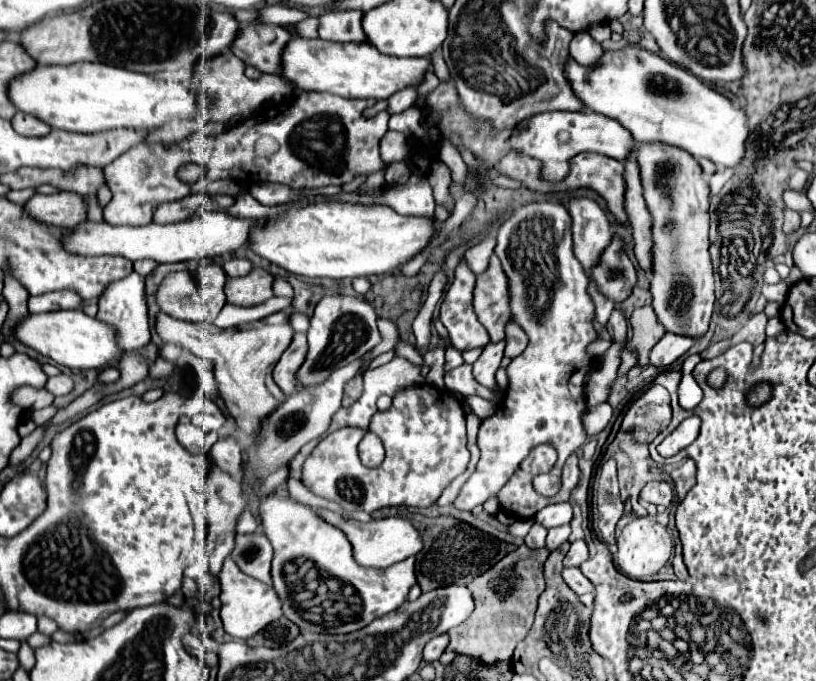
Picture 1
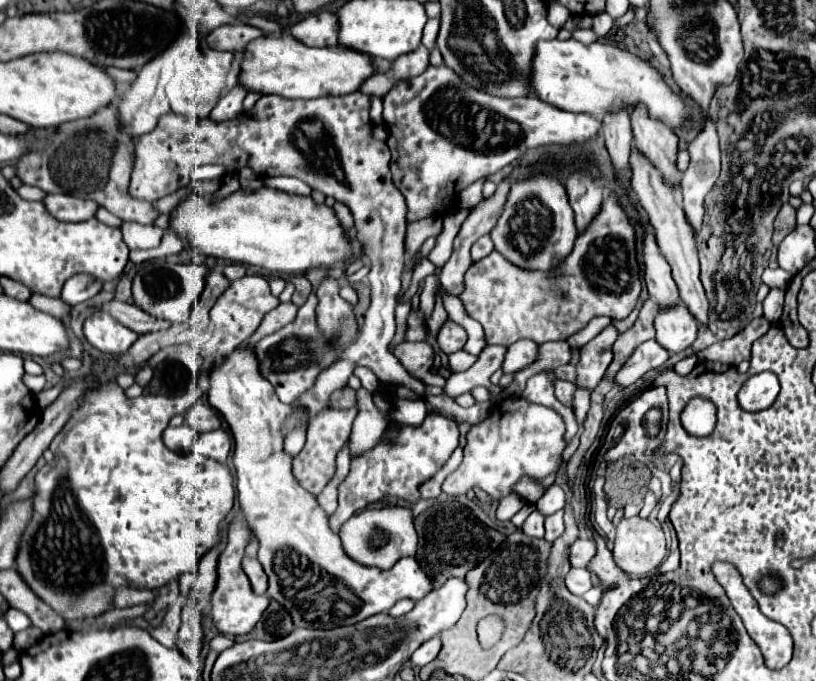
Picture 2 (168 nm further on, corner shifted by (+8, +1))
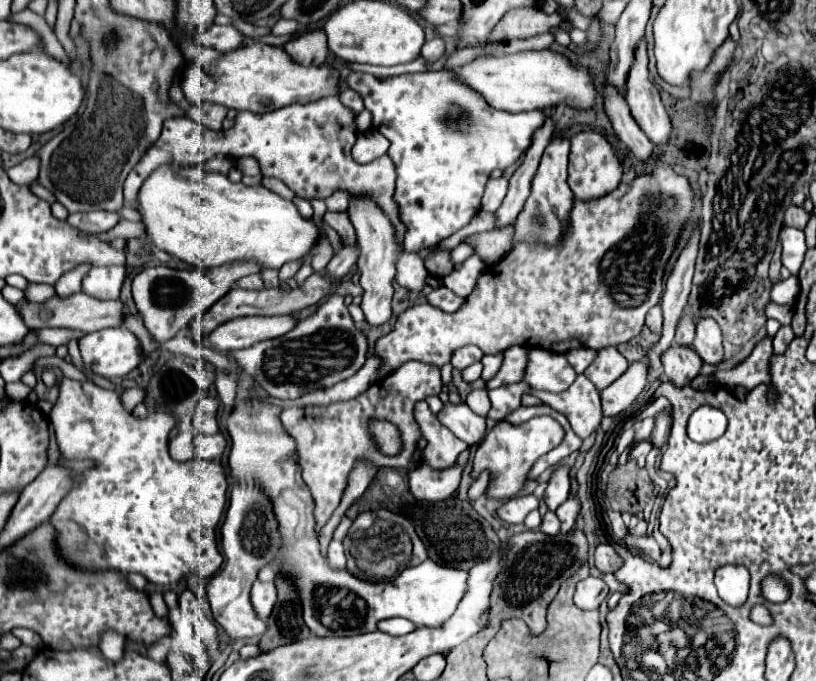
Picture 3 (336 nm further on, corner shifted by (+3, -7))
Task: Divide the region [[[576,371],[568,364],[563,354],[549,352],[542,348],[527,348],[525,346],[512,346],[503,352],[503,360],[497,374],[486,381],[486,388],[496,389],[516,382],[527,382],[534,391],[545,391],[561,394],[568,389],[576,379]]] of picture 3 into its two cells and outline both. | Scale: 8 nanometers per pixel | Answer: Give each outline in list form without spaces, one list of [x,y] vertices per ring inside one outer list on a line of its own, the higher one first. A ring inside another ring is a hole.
[[[512,346],[503,352],[503,360],[497,374],[486,381],[486,388],[496,389],[499,386],[523,381],[527,364],[527,347]]]
[[[542,348],[527,349],[527,364],[523,381],[534,391],[561,394],[576,379],[576,371],[568,364],[563,354]]]

